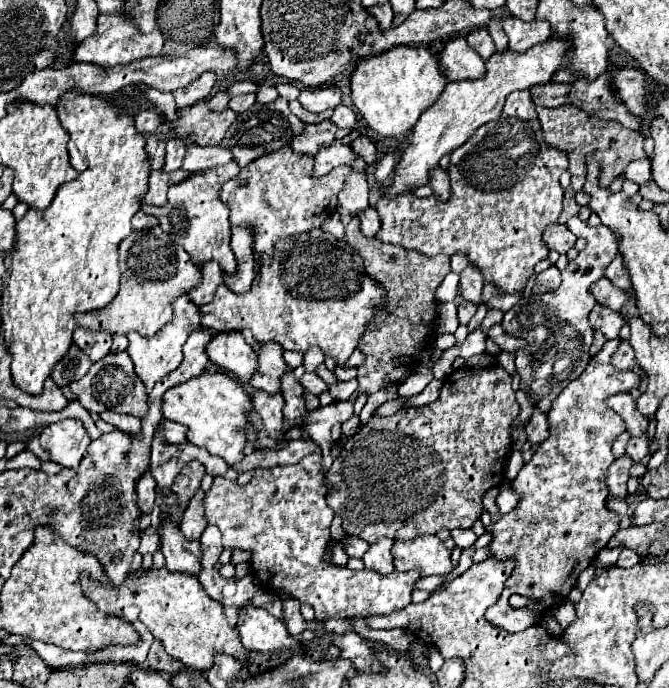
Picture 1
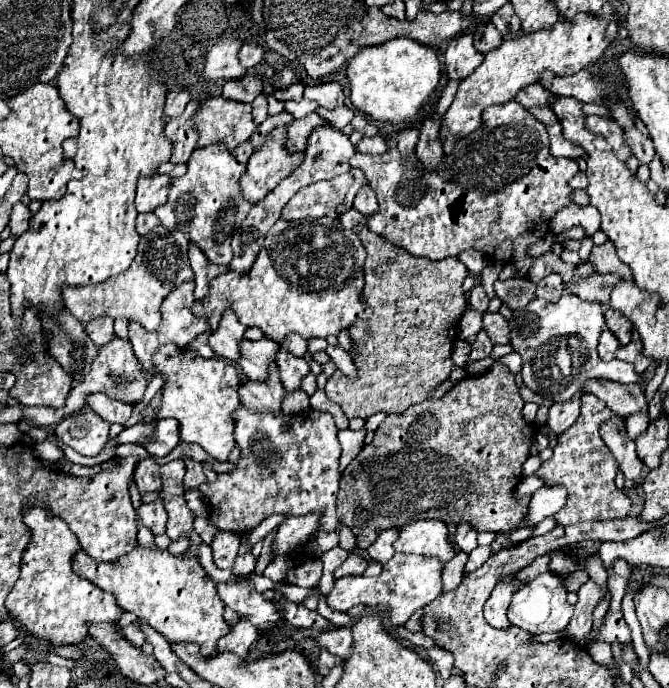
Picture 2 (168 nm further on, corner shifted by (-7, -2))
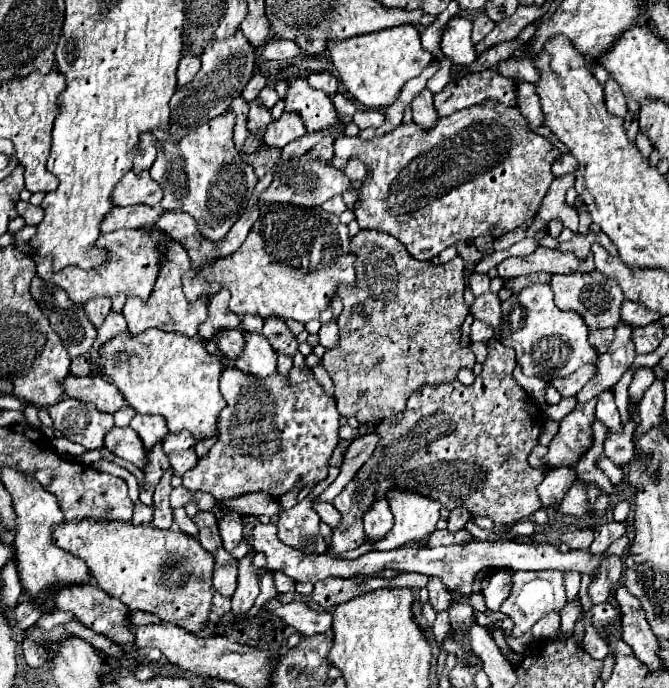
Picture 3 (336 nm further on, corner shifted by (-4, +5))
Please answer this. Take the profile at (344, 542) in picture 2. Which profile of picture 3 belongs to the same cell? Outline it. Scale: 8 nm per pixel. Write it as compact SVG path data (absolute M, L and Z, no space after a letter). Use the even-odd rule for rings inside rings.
M312 497L312 505L314 505L314 511L320 515L320 519L330 525L332 529L340 523L340 513L332 507L332 503L326 503L326 501L320 501L320 497Z

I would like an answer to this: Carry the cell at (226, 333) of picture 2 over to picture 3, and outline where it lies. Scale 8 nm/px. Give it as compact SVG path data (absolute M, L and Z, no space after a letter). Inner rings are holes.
M222 289L210 297L208 319L198 327L198 331L204 339L210 339L220 329L240 327L240 317L228 309L228 301L230 301L230 291L226 291L226 289Z

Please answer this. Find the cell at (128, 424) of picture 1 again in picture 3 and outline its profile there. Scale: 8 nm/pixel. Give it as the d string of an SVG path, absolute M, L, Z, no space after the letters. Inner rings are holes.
M68 373L60 381L60 385L64 387L64 393L68 397L74 397L84 403L94 403L100 411L106 411L106 413L116 413L120 407L128 405L128 403L124 403L124 397L120 395L120 391L116 391L116 387L112 387L112 383L104 381L98 375L76 377L76 375Z

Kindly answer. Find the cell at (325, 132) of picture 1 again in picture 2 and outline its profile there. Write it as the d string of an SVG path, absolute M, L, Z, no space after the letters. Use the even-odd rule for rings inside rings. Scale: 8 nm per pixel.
M315 112L301 118L301 120L293 120L293 124L287 130L287 150L303 152L307 148L307 140L309 140L311 132L319 126L325 126L325 124L327 124L327 120Z

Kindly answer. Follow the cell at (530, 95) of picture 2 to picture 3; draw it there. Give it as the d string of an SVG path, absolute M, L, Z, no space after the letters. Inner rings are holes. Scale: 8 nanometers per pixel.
M494 67L450 81L440 93L434 95L434 109L438 117L452 115L460 109L482 103L484 99L496 99L504 105L514 105L516 81L502 77Z

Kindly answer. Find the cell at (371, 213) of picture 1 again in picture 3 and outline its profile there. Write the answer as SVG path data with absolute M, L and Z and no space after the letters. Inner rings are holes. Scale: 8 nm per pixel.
M348 159L346 167L344 167L344 173L348 175L350 181L364 181L366 179L366 167L360 159Z

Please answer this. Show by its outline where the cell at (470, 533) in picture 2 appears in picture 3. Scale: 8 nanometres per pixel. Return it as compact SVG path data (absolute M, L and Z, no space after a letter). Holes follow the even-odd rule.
M456 507L454 511L450 511L448 531L460 531L460 529L464 529L464 523L466 523L470 517L472 517L472 515L468 513L466 507Z

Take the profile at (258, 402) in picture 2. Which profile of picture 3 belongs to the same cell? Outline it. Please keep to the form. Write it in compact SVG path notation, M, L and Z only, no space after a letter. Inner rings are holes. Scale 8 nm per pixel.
M242 329L242 335L246 339L246 345L242 355L236 359L236 367L258 377L272 375L276 371L276 351L268 343L268 339L262 333L248 333L246 329Z

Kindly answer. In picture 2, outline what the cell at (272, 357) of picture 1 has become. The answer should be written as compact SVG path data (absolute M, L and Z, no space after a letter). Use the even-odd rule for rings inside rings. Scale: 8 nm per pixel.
M261 338L257 342L243 340L243 358L239 360L239 366L249 380L267 382L269 364L275 362L277 352L279 352L279 344L269 338Z

